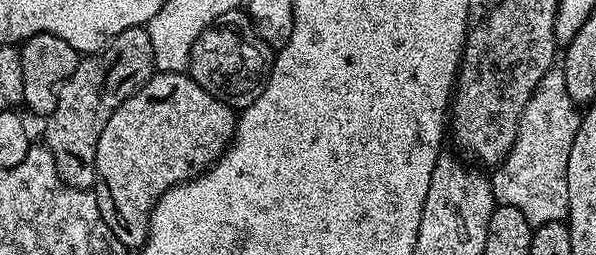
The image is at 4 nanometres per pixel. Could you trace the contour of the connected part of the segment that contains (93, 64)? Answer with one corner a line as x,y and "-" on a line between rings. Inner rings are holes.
132,26
127,32
119,32
102,50
78,61
75,72
57,93
55,112
44,119
44,145
55,156
59,176
71,188
93,190
96,187
95,152
99,148
99,136
103,136
103,128
111,120
111,112
154,73
151,36
147,36
145,26

